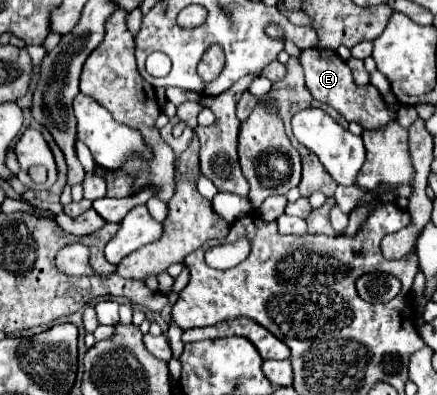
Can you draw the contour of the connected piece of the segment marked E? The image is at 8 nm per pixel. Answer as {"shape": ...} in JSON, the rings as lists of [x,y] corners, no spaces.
{"shape":[[[318,47],[304,49],[300,55],[300,63],[304,67],[306,87],[312,93],[312,97],[316,101],[322,101],[322,103],[334,107],[346,121],[356,121],[364,129],[376,129],[376,127],[384,127],[388,121],[396,119],[396,115],[386,109],[382,95],[372,85],[368,85],[368,87],[354,85],[348,65],[338,57],[336,51],[318,49]]]}

